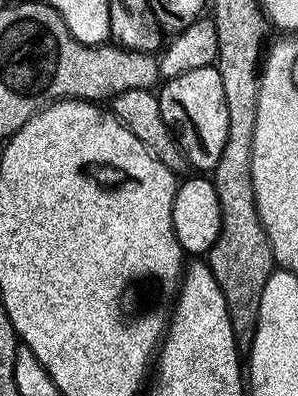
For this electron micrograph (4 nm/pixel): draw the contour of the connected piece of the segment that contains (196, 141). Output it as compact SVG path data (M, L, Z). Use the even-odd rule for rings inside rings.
M215 66L187 70L181 76L165 79L158 95L162 118L166 118L166 126L170 126L189 165L201 173L211 173L218 166L218 158L222 158L230 130L230 114L226 112L226 93L222 90L220 72Z

